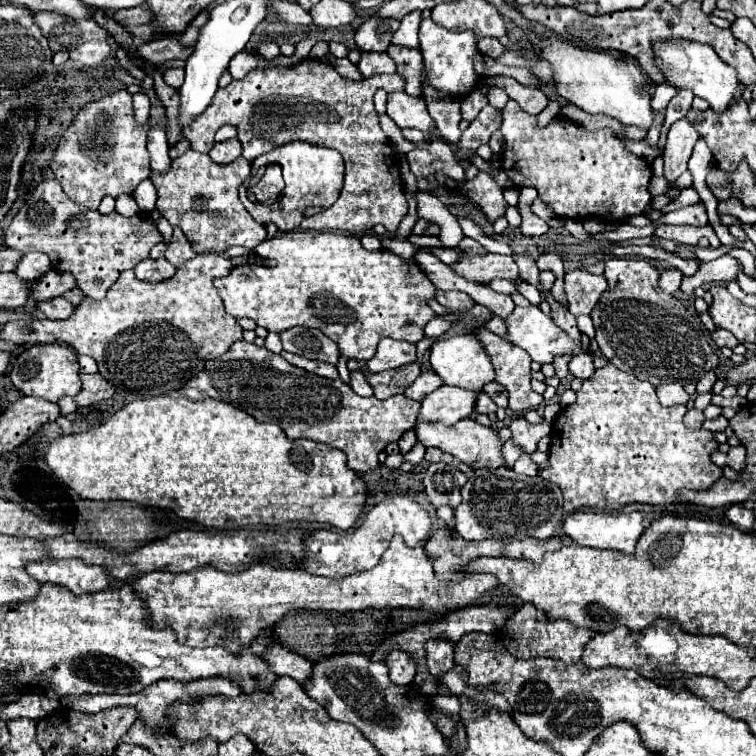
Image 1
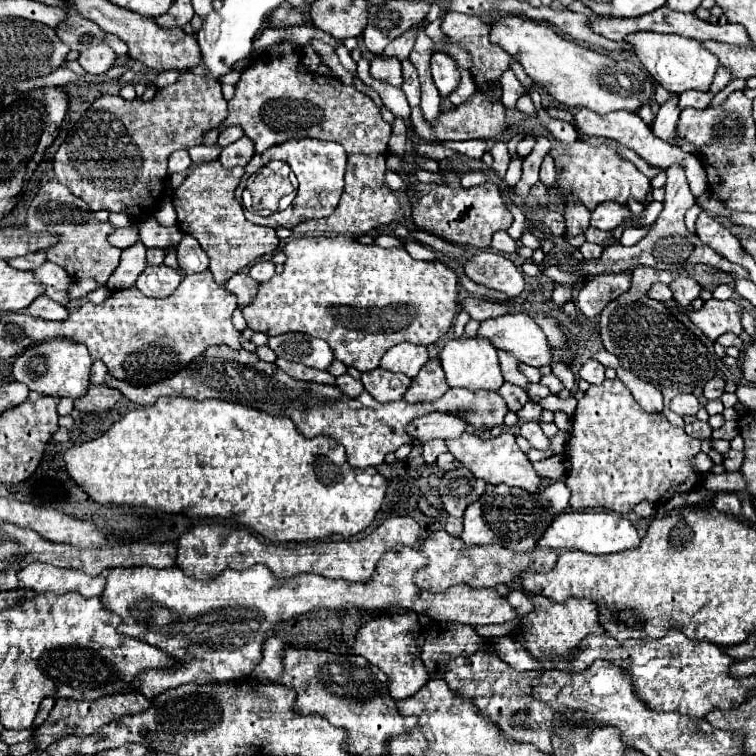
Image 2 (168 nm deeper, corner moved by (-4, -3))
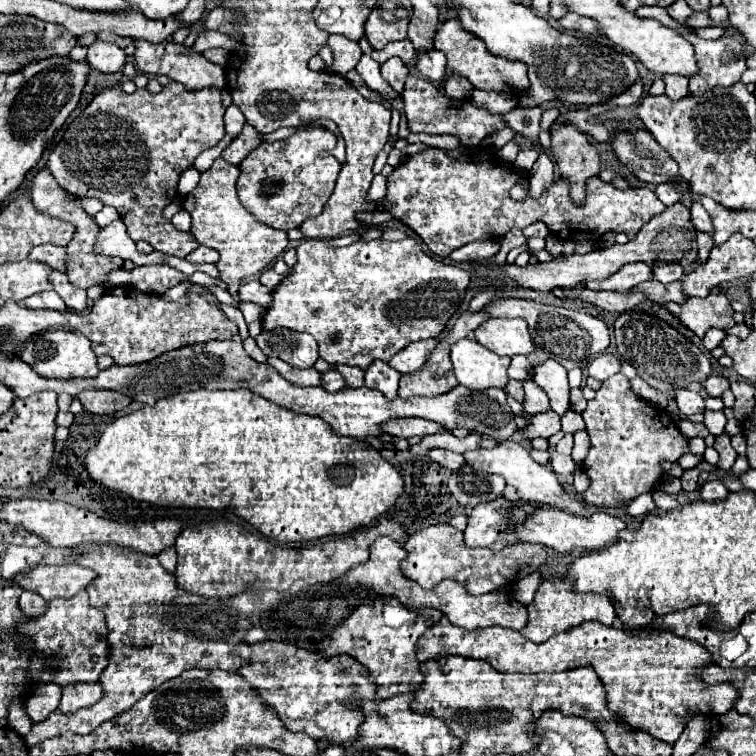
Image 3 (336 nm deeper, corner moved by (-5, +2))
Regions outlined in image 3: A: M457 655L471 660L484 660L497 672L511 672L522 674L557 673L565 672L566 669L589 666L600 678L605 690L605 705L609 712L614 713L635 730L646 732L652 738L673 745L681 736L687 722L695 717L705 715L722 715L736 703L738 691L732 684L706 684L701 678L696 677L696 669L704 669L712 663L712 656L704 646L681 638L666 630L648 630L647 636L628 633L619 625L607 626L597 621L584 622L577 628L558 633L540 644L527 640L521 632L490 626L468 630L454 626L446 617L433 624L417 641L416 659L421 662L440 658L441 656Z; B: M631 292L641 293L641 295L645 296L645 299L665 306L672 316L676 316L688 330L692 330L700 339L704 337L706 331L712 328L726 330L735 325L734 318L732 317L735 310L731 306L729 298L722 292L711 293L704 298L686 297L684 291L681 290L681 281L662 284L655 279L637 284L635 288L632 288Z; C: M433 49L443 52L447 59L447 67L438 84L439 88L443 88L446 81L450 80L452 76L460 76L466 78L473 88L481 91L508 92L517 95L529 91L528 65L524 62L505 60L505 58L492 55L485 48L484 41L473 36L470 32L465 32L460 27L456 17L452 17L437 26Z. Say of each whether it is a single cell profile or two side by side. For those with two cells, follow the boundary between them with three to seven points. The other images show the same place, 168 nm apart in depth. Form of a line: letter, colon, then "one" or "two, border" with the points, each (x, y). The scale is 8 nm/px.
A: one
B: two, border (687, 298), (682, 302), (665, 301), (662, 304)
C: one

